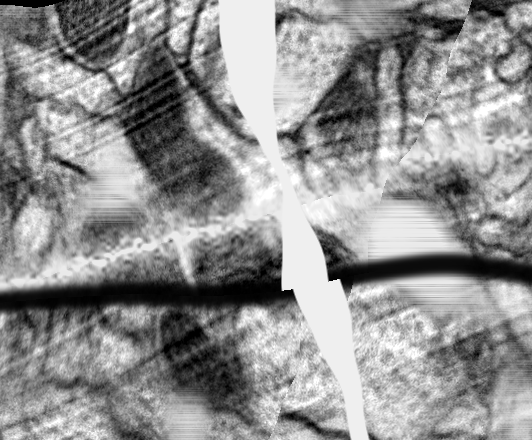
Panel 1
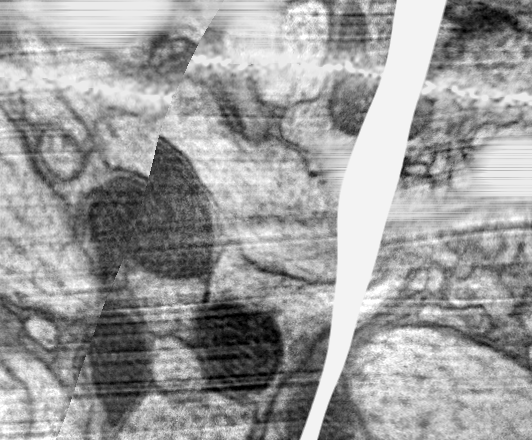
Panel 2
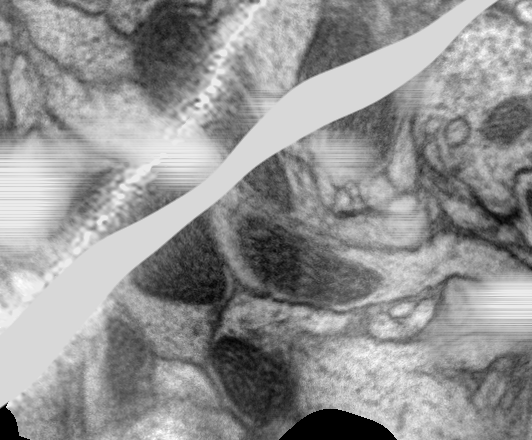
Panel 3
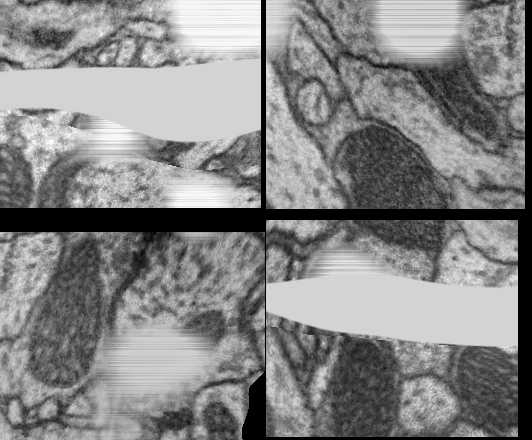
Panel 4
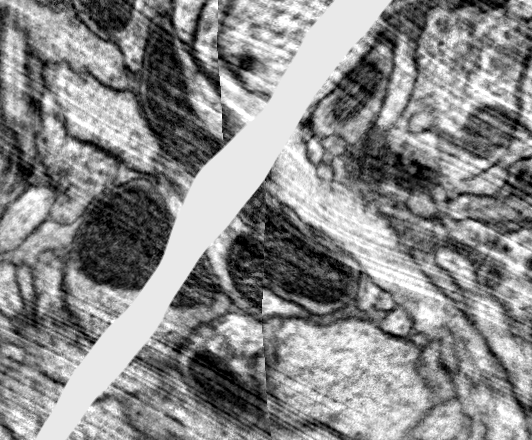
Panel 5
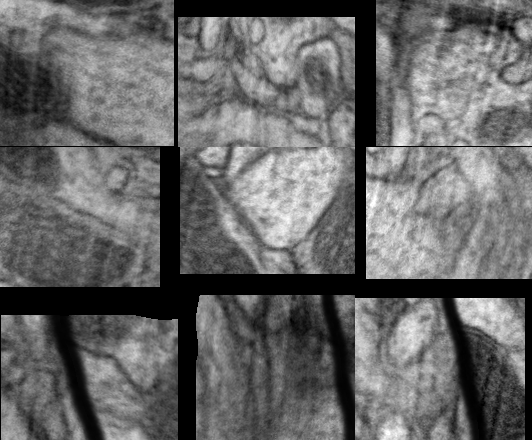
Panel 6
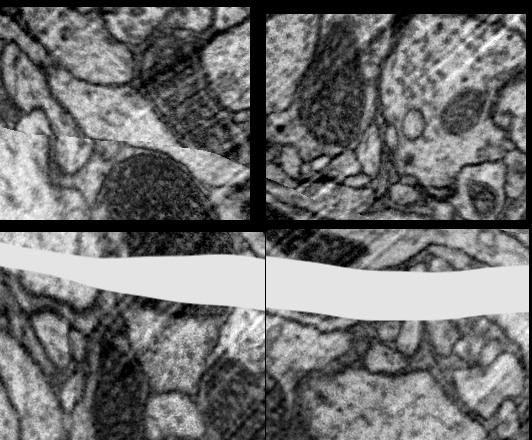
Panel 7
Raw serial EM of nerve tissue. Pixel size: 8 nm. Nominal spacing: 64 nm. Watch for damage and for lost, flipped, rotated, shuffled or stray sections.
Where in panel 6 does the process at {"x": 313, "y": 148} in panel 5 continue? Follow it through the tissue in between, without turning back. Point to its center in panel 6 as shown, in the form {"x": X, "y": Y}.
{"x": 108, "y": 159}

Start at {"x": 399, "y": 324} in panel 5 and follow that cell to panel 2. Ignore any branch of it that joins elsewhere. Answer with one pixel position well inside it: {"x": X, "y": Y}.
{"x": 437, "y": 277}

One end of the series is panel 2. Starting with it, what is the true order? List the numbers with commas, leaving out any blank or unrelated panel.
2, 4, 7, 3, 6, 1, 5

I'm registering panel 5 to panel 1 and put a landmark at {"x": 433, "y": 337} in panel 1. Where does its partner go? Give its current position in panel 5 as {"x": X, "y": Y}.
{"x": 418, "y": 359}

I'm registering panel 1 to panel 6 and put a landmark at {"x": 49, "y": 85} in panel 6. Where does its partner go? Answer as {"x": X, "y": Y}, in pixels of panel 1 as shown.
{"x": 242, "y": 381}

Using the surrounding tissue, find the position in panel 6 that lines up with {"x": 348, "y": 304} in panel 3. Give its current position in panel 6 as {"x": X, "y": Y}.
{"x": 130, "y": 4}

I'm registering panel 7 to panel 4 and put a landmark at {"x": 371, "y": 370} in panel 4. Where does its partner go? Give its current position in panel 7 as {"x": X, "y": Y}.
{"x": 126, "y": 382}

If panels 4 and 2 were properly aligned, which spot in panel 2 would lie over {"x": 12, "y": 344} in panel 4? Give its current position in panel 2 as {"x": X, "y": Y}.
{"x": 311, "y": 104}

